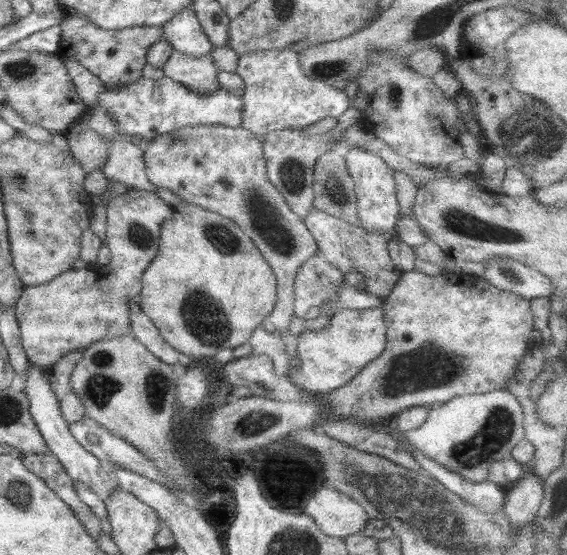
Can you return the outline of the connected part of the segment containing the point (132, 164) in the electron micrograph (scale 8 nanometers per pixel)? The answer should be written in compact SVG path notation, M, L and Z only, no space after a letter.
M117 135L114 143L110 146L108 159L102 168L102 173L109 181L123 182L135 189L154 192L157 188L148 178L145 172L144 146L135 146L131 135Z

